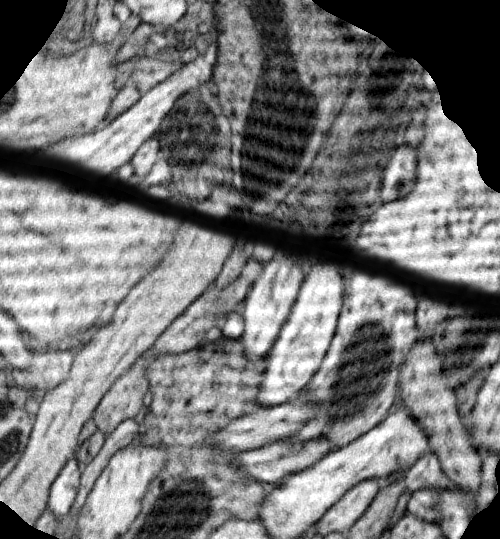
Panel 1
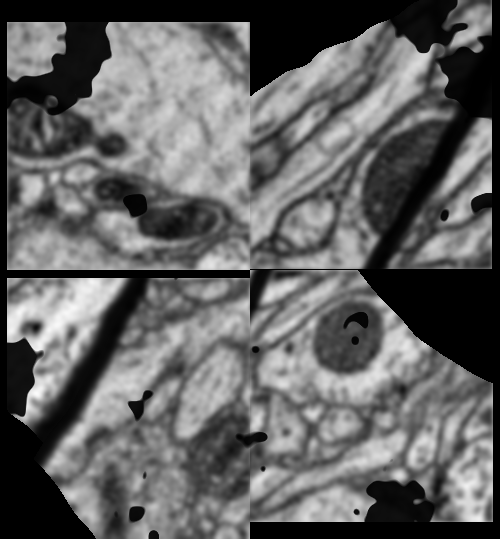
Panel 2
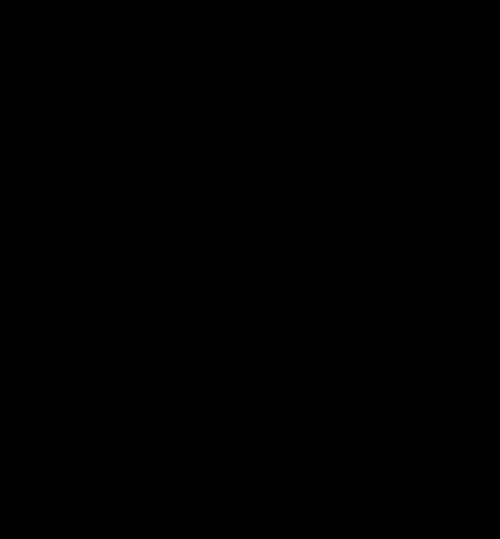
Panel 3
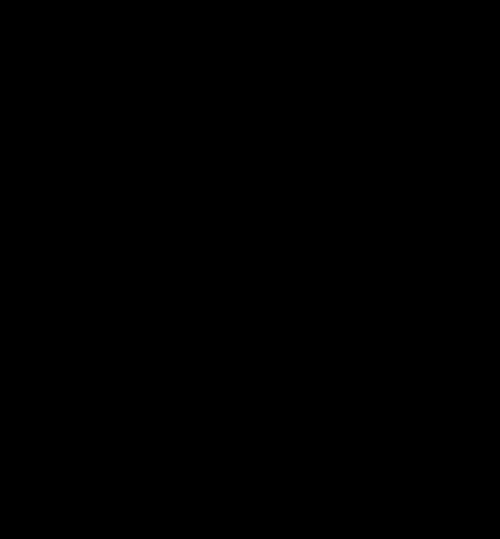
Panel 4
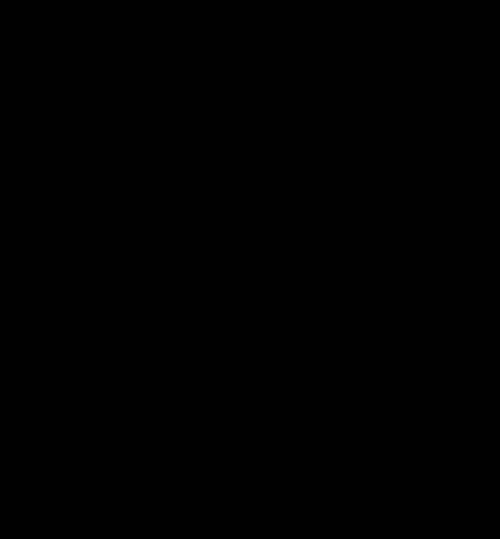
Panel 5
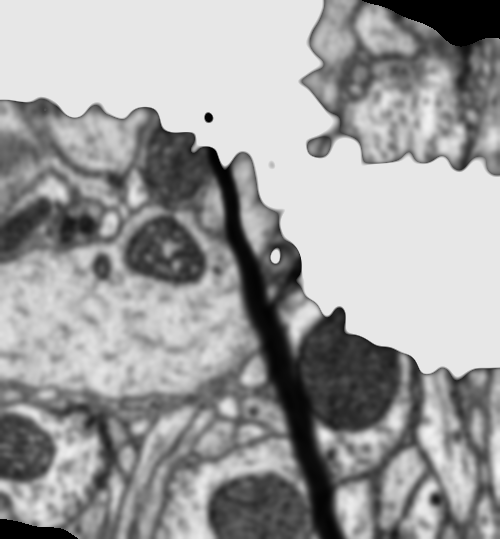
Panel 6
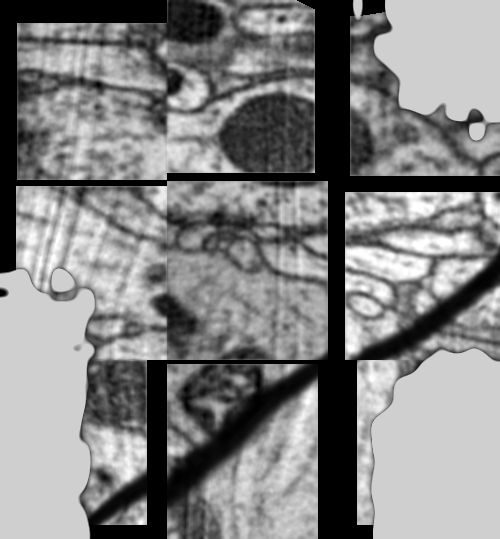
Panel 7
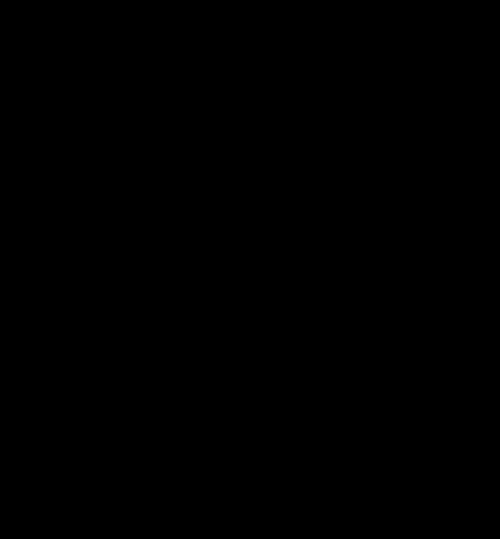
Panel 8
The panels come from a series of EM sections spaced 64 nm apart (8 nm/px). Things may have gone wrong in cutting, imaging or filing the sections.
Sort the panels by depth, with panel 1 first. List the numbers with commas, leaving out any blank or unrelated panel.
1, 2, 6, 7

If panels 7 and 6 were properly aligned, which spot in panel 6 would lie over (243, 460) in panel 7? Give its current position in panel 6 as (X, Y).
(59, 295)

